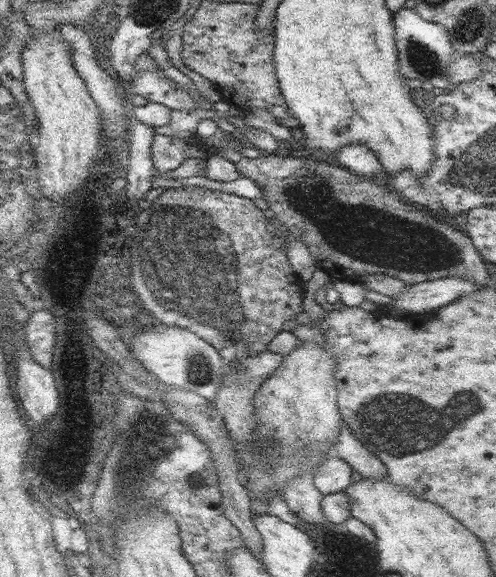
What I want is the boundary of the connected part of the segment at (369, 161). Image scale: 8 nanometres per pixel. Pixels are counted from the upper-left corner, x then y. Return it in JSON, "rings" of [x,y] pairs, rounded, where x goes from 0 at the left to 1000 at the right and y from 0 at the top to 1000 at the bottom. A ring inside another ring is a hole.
{"rings":[[[706,248],[690,255],[677,269],[681,282],[728,308],[746,308],[754,300],[770,296],[772,286],[762,272],[730,248]]]}

